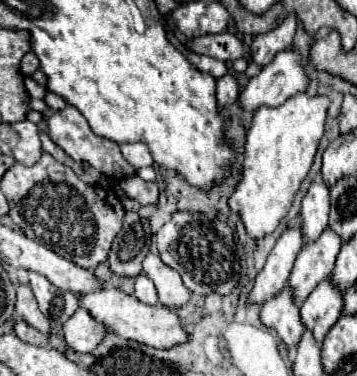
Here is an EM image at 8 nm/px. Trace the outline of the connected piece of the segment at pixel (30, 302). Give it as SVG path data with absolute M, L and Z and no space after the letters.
M20 283L18 285L18 297L16 297L16 317L18 319L24 319L28 325L32 325L34 329L42 331L42 333L52 333L52 325L50 321L40 313L38 305L36 305L36 299L30 291L30 287L26 283Z

